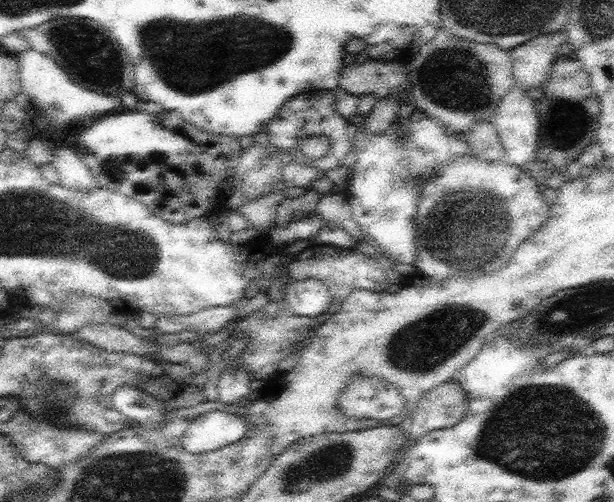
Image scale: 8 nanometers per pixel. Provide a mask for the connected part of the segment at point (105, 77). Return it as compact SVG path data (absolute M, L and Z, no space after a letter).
M64 17L64 20L49 20L38 27L23 28L18 33L29 42L30 49L52 56L83 88L120 99L126 90L133 90L137 84L131 59L110 30L98 21Z

